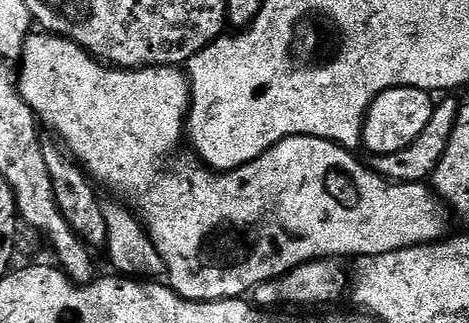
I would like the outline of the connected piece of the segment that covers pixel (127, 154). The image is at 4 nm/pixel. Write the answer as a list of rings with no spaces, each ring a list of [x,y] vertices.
[[[46,31],[36,32],[27,38],[21,56],[21,64],[17,69],[17,84],[19,93],[24,103],[35,112],[36,118],[44,126],[52,129],[52,134],[57,135],[72,153],[75,154],[79,164],[87,170],[88,174],[100,186],[112,189],[134,212],[143,223],[143,228],[155,244],[155,250],[161,255],[165,266],[165,277],[177,295],[181,295],[190,301],[229,301],[242,298],[250,294],[261,283],[272,281],[274,277],[285,275],[297,267],[301,267],[310,261],[322,261],[324,259],[358,259],[361,257],[376,257],[385,255],[389,251],[401,251],[418,245],[432,245],[434,241],[442,241],[452,232],[451,221],[453,214],[447,208],[427,183],[401,183],[400,181],[388,181],[387,178],[375,173],[366,164],[363,165],[355,158],[356,154],[350,149],[342,149],[340,145],[334,145],[332,141],[326,141],[320,137],[286,137],[281,143],[269,147],[265,155],[251,161],[239,169],[216,172],[208,169],[198,157],[175,157],[179,144],[185,141],[185,118],[191,109],[191,83],[182,68],[169,65],[157,65],[149,69],[117,69],[102,61],[98,57],[92,57],[87,50],[73,43],[67,37],[57,37],[54,33]]]

